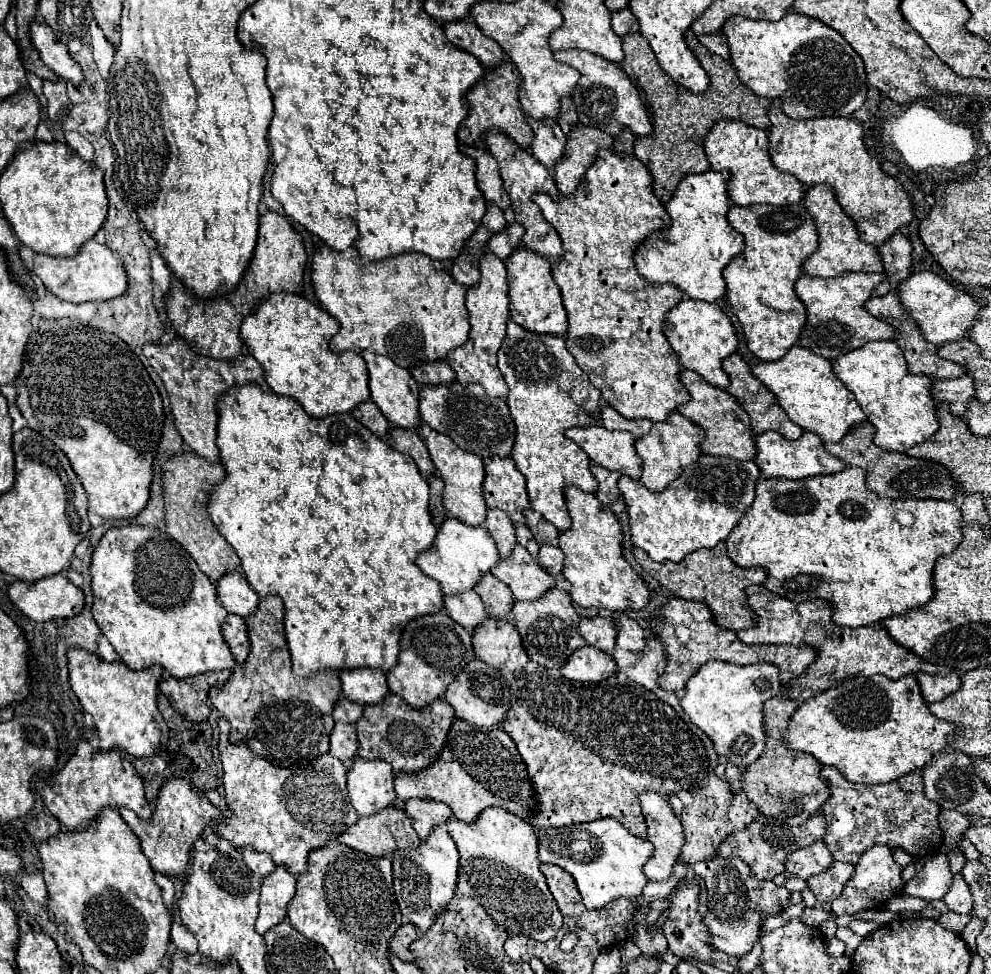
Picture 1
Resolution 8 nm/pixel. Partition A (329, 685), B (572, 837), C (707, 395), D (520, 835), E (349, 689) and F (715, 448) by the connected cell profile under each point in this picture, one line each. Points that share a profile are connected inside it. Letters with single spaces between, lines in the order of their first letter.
A
B
C F
D
E

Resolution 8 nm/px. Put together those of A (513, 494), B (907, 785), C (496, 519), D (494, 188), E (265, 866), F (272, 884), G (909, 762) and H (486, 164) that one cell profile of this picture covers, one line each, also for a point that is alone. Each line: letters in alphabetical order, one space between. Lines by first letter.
A
B
C
D H
E
F
G

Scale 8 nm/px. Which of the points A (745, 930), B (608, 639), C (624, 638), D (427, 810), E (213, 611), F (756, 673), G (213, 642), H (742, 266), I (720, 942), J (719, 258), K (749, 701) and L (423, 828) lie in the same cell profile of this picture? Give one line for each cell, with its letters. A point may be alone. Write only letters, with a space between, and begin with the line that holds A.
A I
B
C
D L
E G
F K
H
J

